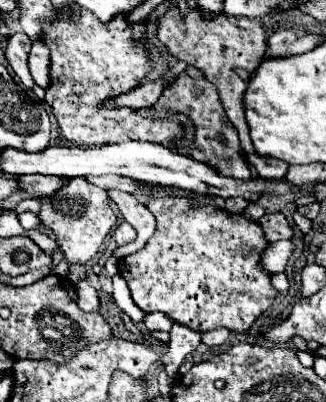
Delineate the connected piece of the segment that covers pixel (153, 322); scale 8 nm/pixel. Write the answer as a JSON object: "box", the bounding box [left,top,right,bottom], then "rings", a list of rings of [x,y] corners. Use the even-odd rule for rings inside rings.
{"box":[143,312,173,332],"rings":[[[157,312],[145,314],[143,324],[145,324],[145,328],[147,328],[149,332],[155,332],[155,330],[167,330],[167,332],[169,332],[171,326],[173,326],[173,322],[171,322],[169,318],[165,318],[163,314],[157,314]]]}

